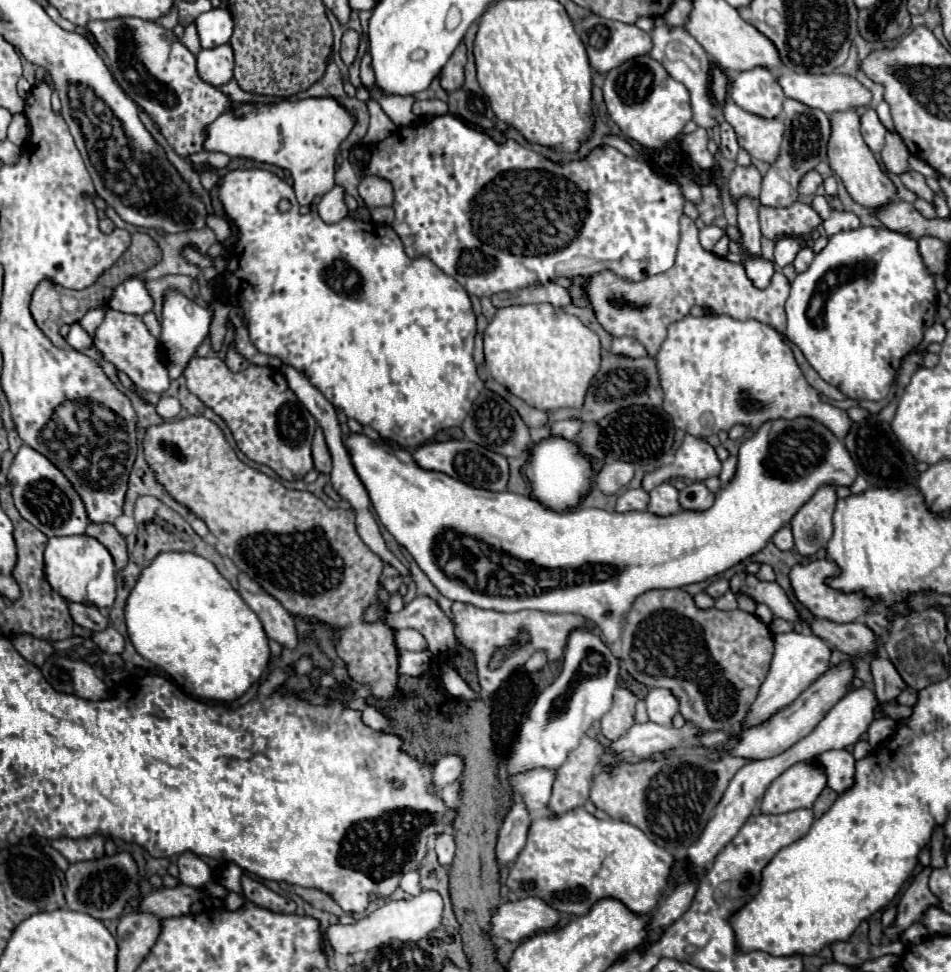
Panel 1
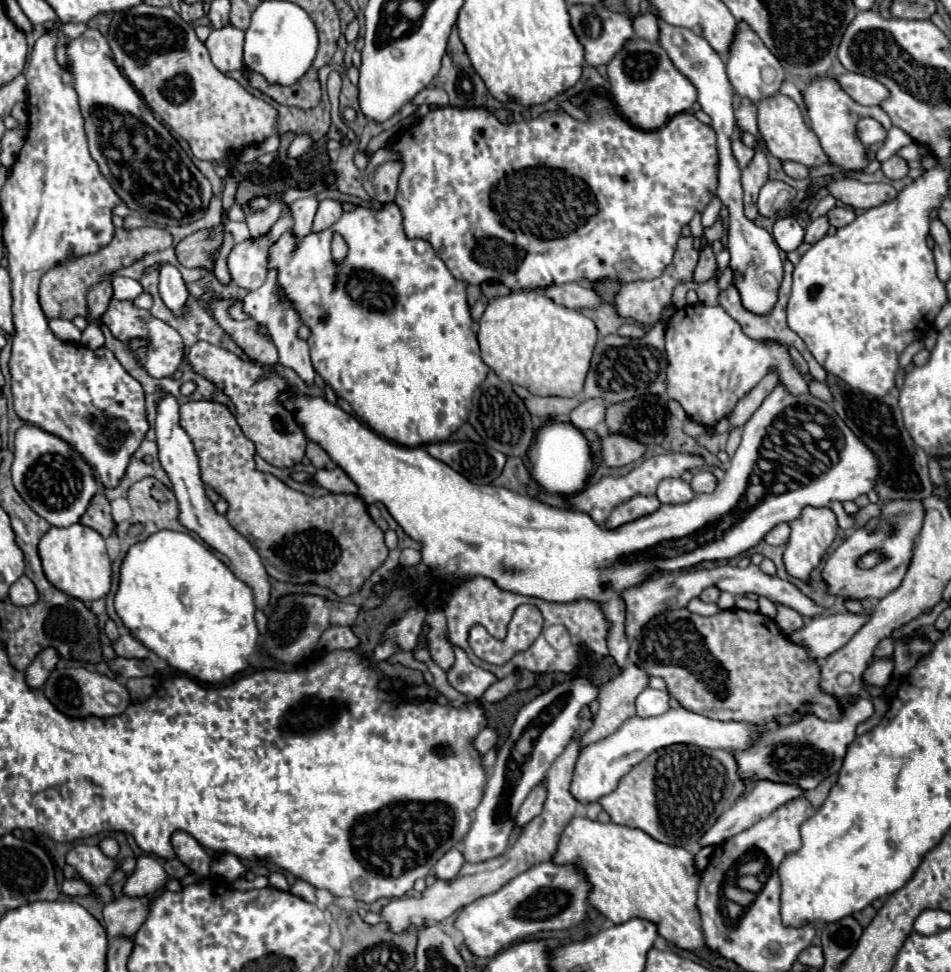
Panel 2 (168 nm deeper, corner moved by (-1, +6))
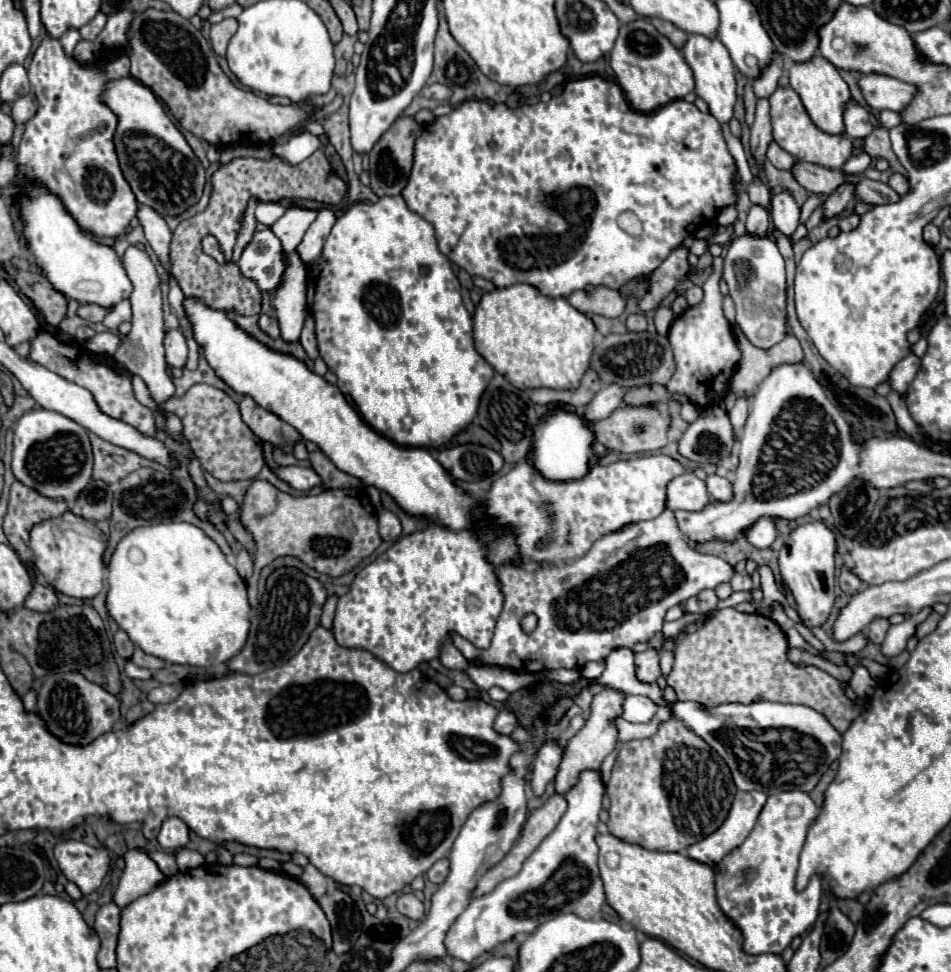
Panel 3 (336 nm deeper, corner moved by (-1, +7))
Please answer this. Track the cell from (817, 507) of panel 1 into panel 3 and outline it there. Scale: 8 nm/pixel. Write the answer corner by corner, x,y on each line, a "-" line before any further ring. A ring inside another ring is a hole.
811,521
799,525
791,531
779,551
779,571
797,601
797,613
805,625
823,625
831,613
835,601
835,581
833,581
833,555
835,555
835,535
823,521

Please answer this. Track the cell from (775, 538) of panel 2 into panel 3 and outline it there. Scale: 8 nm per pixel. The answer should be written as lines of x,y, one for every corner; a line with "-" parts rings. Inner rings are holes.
759,519
751,529
745,531
745,539
759,549
771,547
771,543
775,541
777,535
779,535
779,531
777,531
777,525
773,519

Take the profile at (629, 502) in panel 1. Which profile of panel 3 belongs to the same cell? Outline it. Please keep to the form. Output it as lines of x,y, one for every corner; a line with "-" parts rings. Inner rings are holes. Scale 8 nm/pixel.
665,509
655,519
647,519
643,523
629,523
619,531
611,531
599,537
581,559
569,565
553,565
553,567
503,565
501,569
497,569
497,579
505,601
503,601
503,611
495,625
491,647
477,649
459,635
451,635
451,641
471,663
511,667
515,671
529,671
529,673
541,673
543,669
579,671
589,661
605,659
615,647
631,649
635,643
645,643
653,639
655,633
663,629
665,615
673,605
685,603
689,597
701,593
703,589
715,589
721,583
729,583
733,575
735,575
735,567
729,565
727,561
693,551
683,541
673,511
-
525,613
535,613
539,617
537,629
529,635
525,635
519,627
519,621
523,619

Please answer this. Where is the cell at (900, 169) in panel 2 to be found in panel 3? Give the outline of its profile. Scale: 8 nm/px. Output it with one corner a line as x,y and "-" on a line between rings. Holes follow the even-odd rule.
893,173
893,175
889,177
889,187
895,189
899,195
903,195
903,193
909,191
909,183
907,183
907,179
905,179
901,173

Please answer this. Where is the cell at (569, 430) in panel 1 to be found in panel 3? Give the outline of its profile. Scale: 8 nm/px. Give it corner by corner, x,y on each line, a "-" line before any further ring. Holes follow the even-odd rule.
619,385
603,387
595,395
595,399
591,399
591,403
587,403
583,419
589,423
597,423
599,419
607,419
607,415
611,415
617,407
623,405
623,395
625,395
625,389

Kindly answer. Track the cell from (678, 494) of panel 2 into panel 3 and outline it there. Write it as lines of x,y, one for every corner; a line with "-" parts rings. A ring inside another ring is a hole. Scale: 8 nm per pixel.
683,473
667,485
667,507
671,511
685,509
685,511
699,511
711,501
707,487
701,479
693,473

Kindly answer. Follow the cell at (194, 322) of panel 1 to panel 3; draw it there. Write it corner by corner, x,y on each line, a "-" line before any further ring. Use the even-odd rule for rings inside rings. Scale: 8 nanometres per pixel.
145,205
139,207
137,219
139,219
139,223
143,225
143,229
145,229
145,239
149,241
151,249
155,251
159,263
161,263
163,267
169,267
169,261
171,261
171,255
169,255
171,231
169,231
165,219
163,219
159,213
155,213
151,207
145,207

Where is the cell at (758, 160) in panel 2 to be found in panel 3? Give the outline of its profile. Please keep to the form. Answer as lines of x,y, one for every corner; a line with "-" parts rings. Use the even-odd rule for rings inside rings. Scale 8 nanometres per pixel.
759,99
755,123
751,127
751,157
757,167
761,167
765,163
765,153
767,153
767,147
771,141
773,141
773,137
771,137
771,121
769,121
769,101

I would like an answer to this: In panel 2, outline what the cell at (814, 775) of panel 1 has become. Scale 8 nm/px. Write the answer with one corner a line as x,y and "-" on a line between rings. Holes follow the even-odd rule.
761,780
759,784
749,786
747,792
739,794
739,796
731,802
731,806
723,812
723,816
715,822
715,826
709,828
709,830
703,834
703,838
699,840
699,846
705,848
705,846
719,846
719,844
723,844
725,840
729,840
729,838
737,836
739,832
743,832
743,830
751,828
753,824
757,824
761,818
769,816
773,810
777,810
777,808
779,808
781,804
785,804
787,800
793,800
793,798
797,798
797,796
801,796
801,794
803,794
801,788
795,788
795,786
791,786
791,784
771,784
769,780

